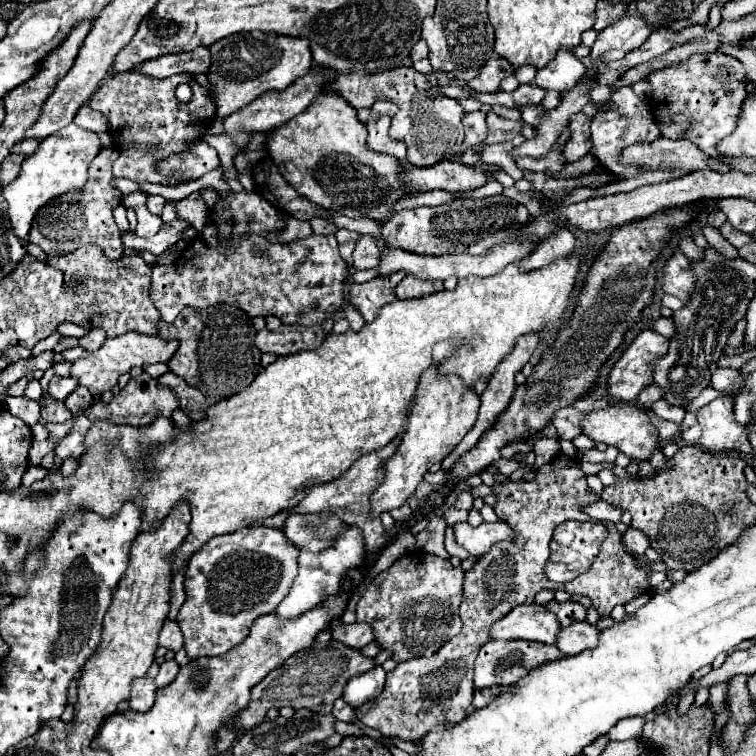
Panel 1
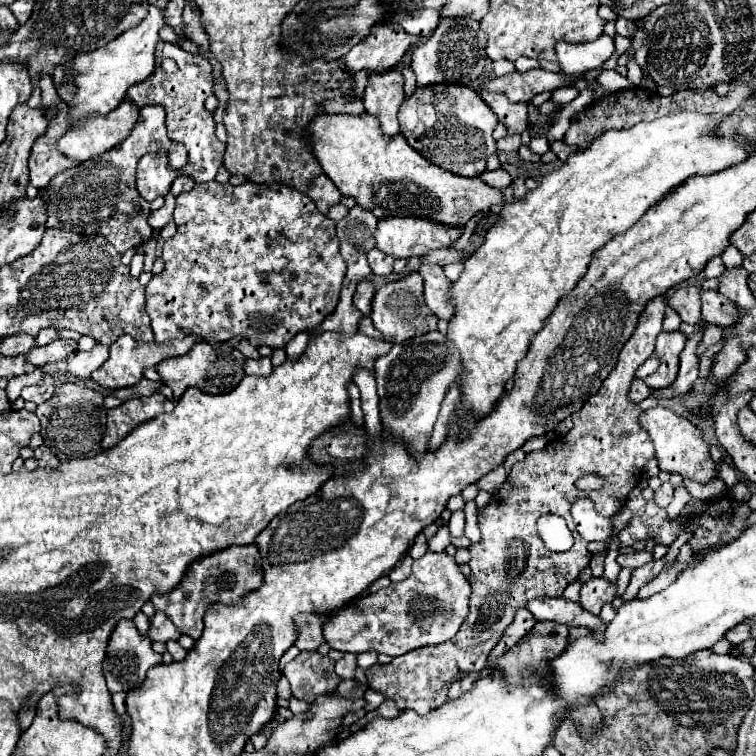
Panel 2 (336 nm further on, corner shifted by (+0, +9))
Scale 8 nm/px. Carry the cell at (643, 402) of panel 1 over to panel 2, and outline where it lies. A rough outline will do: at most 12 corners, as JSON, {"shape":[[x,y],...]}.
{"shape":[[707,325],[699,343],[701,357],[709,345],[719,343],[723,337],[721,327]]}

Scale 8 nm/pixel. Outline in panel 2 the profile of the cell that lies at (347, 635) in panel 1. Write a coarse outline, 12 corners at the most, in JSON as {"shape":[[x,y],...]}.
{"shape":[[301,613],[295,617],[301,651],[317,651],[329,617]]}

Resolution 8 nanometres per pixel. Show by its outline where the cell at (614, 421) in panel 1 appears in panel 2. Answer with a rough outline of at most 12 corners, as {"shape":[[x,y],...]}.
{"shape":[[657,405],[639,415],[663,471],[707,483],[709,443],[683,415]]}

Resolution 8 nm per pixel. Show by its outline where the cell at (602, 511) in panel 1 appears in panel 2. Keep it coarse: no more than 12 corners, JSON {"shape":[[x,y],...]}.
{"shape":[[589,497],[573,501],[571,517],[585,541],[605,541],[611,519]]}

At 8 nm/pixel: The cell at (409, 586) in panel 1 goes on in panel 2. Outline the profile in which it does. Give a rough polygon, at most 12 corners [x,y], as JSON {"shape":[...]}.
{"shape":[[427,551],[405,581],[357,597],[323,633],[399,657],[453,639],[469,581]]}

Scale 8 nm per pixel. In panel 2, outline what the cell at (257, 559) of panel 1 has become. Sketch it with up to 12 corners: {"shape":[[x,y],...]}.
{"shape":[[259,547],[195,561],[157,611],[197,641],[205,611],[263,585]]}

